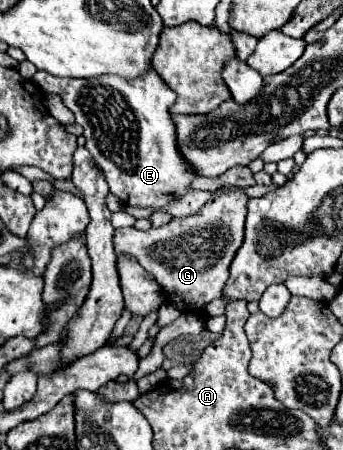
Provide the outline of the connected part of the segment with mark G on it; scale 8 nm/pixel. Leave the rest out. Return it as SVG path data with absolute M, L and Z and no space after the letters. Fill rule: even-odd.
M223 189L219 195L211 197L201 211L189 215L189 217L173 217L167 225L157 227L157 229L147 229L147 231L137 231L135 227L127 229L117 229L115 231L115 253L129 253L133 255L147 273L151 273L161 289L165 291L165 297L179 309L179 311L191 311L191 309L205 309L209 301L215 297L221 297L221 291L225 287L225 281L229 279L229 265L231 259L235 257L237 249L243 243L243 233L245 233L245 215L247 215L247 201L249 197L243 193L243 189Z

